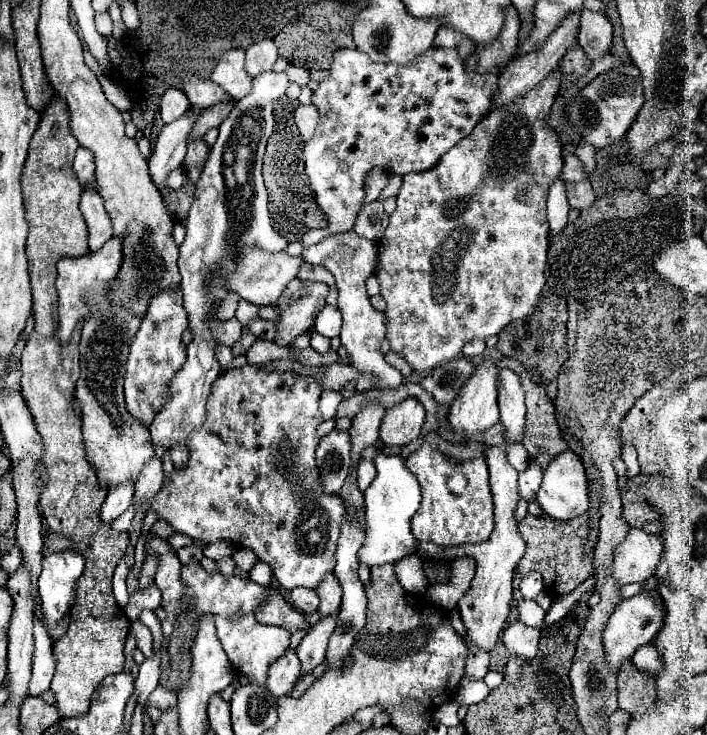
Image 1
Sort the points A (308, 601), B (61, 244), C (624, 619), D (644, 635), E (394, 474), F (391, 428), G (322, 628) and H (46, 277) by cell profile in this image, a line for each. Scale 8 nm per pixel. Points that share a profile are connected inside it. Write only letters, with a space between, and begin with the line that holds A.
A
B H
C D
E
F
G

